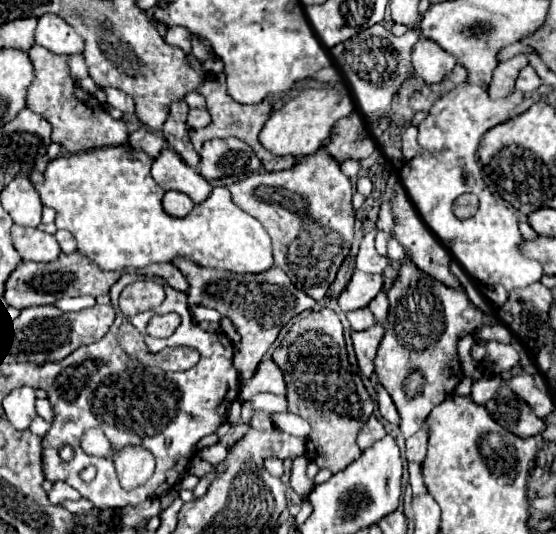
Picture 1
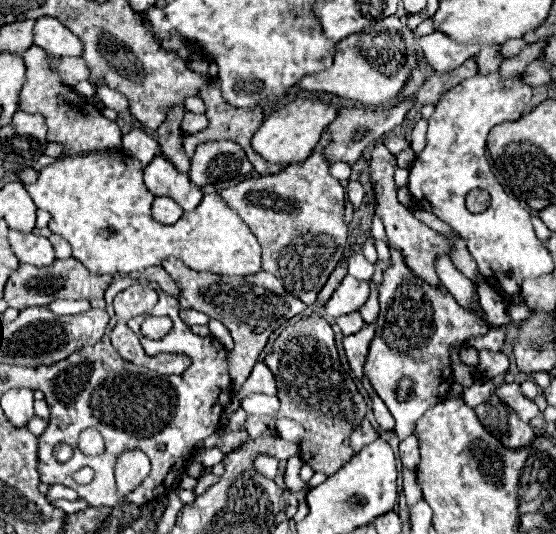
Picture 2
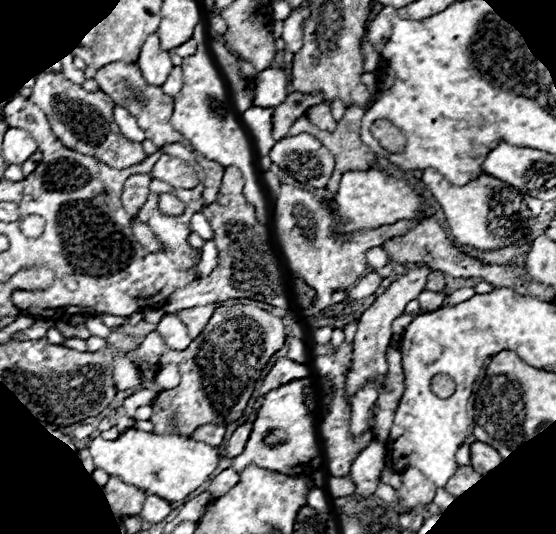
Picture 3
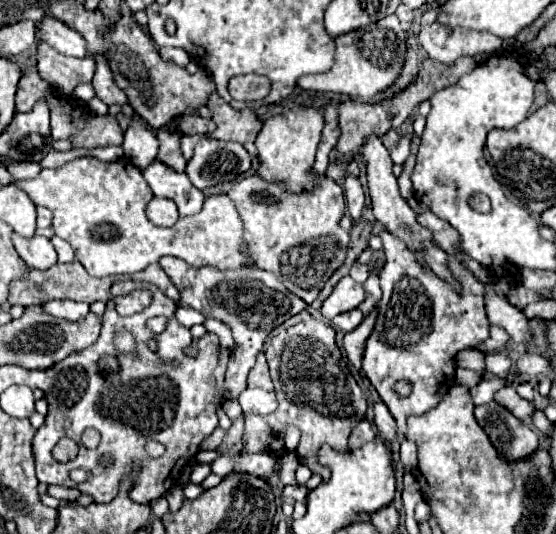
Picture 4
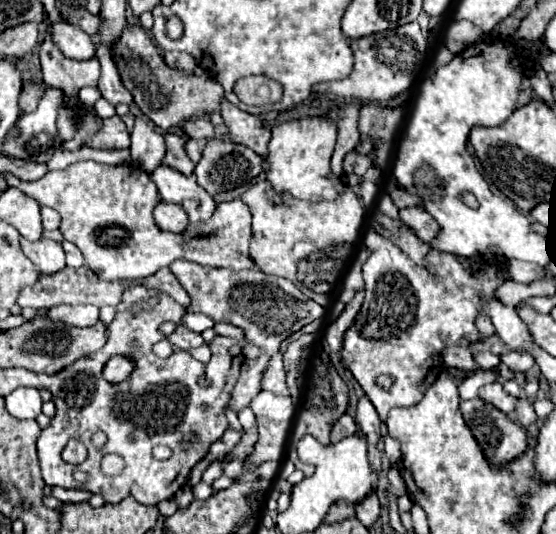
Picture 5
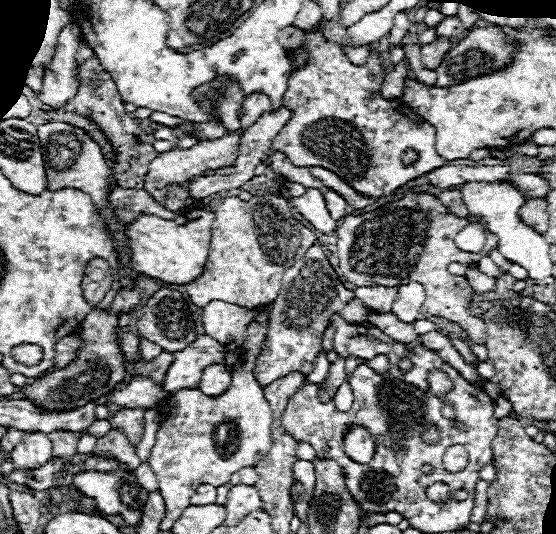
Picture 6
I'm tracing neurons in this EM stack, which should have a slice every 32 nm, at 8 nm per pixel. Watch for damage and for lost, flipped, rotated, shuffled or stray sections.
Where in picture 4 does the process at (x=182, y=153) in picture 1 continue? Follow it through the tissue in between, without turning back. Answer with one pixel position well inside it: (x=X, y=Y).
(x=170, y=154)

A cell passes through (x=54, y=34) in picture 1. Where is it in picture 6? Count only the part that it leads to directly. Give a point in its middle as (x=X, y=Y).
(x=35, y=450)

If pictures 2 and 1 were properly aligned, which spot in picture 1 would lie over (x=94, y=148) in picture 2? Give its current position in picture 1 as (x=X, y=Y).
(x=100, y=144)

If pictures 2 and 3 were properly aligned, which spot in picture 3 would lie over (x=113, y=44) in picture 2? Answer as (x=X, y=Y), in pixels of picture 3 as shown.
(x=336, y=3)

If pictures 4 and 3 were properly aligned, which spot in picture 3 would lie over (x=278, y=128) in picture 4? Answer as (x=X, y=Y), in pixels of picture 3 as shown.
(x=373, y=184)

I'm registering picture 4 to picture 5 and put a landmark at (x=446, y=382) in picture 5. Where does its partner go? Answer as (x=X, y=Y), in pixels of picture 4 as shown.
(x=460, y=387)

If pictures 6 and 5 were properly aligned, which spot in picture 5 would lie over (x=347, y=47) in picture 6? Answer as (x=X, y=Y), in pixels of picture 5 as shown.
(x=491, y=309)

